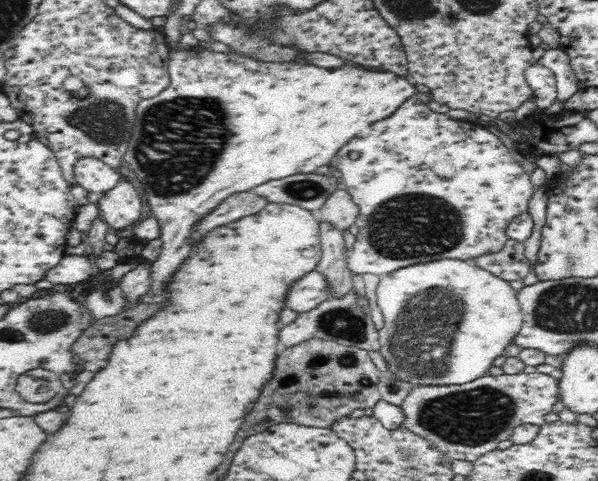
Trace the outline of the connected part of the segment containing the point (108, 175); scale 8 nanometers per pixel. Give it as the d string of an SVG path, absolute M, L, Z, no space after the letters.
M81 158L74 166L74 182L87 192L107 192L117 186L121 176L98 158Z

